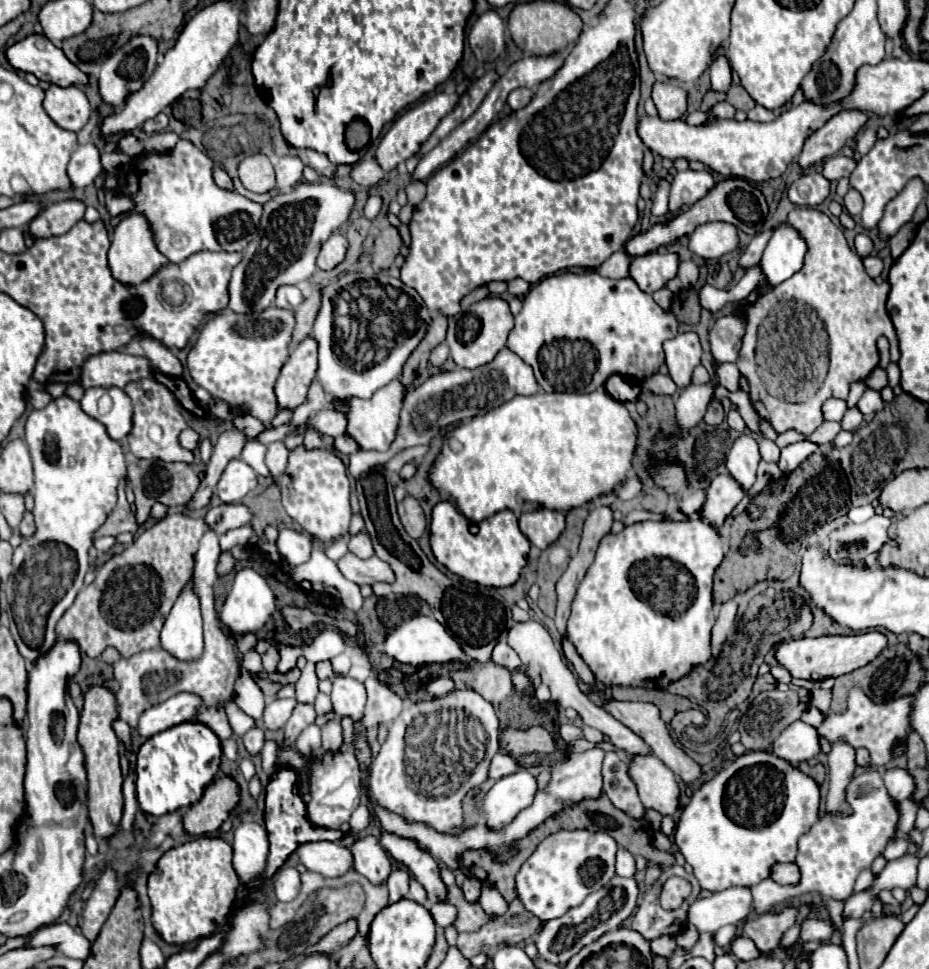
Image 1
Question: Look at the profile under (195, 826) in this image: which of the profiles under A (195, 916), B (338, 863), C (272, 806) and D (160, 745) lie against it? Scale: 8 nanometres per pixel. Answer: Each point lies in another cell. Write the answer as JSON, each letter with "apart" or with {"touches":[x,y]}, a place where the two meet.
{"A":{"touches":[203,834]},"B":"apart","C":"apart","D":{"touches":[201,794]}}

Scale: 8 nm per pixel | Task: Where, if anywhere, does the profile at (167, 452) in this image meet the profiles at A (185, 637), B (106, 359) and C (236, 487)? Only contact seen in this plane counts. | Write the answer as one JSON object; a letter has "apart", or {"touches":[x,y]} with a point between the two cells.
{"A":"apart","B":{"touches":[135,380]},"C":"apart"}

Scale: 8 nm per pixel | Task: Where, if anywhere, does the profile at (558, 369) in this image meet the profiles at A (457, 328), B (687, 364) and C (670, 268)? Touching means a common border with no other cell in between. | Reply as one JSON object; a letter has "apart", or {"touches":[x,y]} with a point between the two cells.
{"A":{"touches":[509,332]},"B":{"touches":[663,348]},"C":{"touches":[639,286]}}

